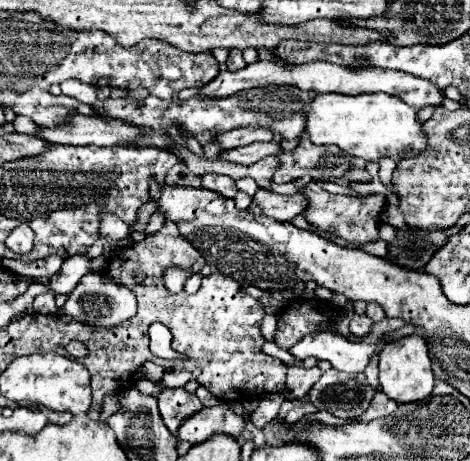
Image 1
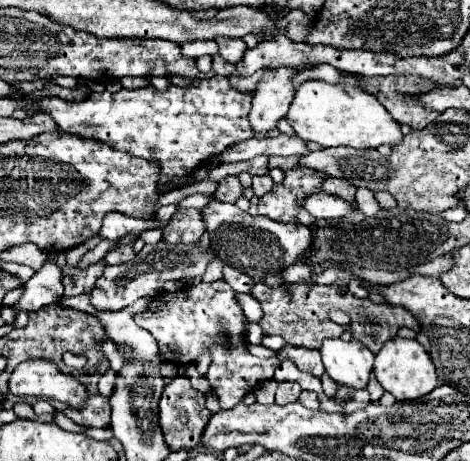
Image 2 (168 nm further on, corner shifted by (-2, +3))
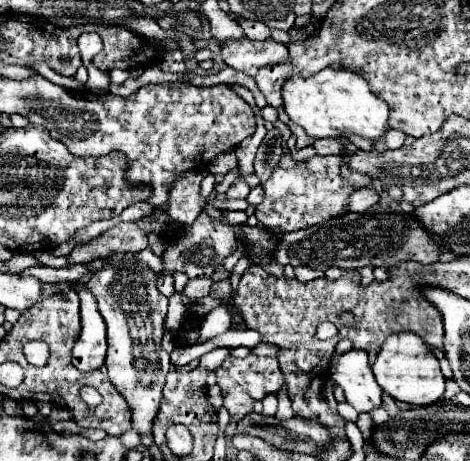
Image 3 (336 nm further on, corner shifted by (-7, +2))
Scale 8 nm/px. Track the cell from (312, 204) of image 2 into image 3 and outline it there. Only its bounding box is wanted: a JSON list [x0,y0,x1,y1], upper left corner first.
[347,190,379,212]

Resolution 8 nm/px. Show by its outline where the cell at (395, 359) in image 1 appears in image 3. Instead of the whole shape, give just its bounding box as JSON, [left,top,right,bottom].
[373,332,445,406]

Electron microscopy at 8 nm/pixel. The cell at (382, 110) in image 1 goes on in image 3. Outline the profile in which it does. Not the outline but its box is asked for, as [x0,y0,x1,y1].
[283,68,389,140]

